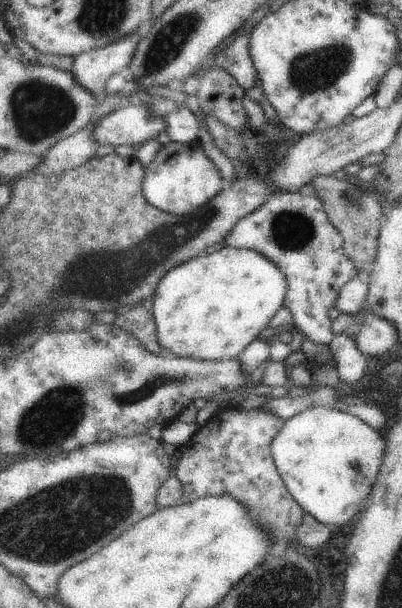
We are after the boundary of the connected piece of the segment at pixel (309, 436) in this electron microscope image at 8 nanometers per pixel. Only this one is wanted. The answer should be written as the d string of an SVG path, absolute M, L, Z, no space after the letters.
M318 406L290 418L273 442L273 451L290 492L307 513L326 524L348 524L372 490L384 446L378 430L358 416L340 408Z

